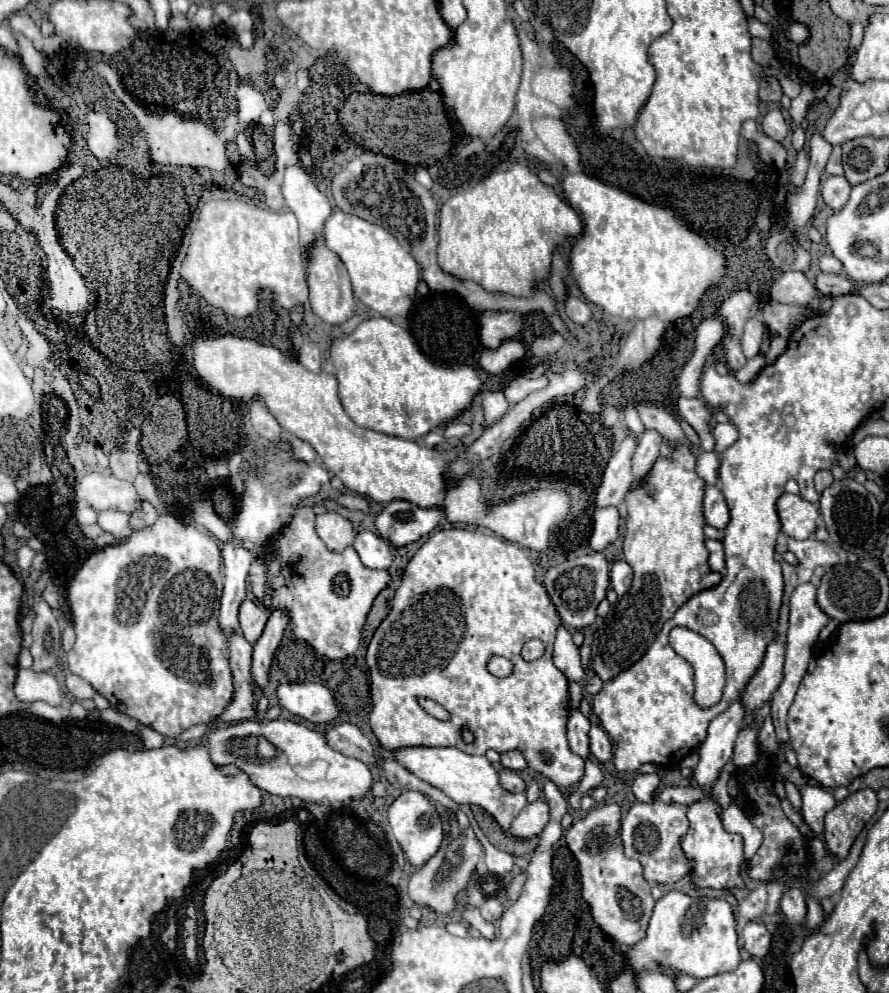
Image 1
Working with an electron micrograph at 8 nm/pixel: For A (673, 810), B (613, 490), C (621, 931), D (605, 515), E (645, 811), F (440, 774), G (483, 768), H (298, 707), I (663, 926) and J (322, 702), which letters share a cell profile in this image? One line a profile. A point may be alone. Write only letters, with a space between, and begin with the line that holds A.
A E
B
C
D
F G
H J
I

